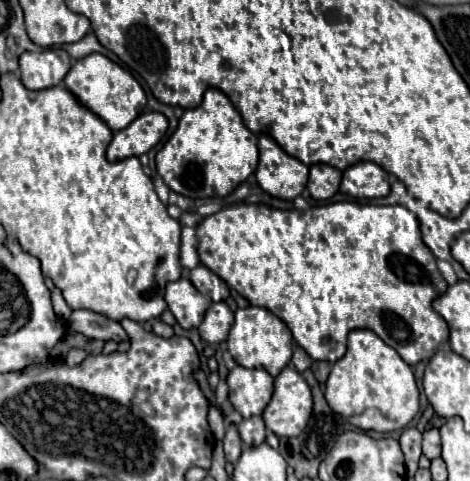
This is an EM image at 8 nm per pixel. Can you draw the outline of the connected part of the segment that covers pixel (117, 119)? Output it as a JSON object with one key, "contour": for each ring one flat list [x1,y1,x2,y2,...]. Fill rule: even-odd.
{"contour":[[99,52,87,54,85,58,77,60,63,82,69,88,69,92,79,100,79,104,91,110,95,116,99,116,113,132,131,124,135,116,141,116,147,104,145,90,141,88,141,84,127,70,123,70,119,64,115,64]]}

